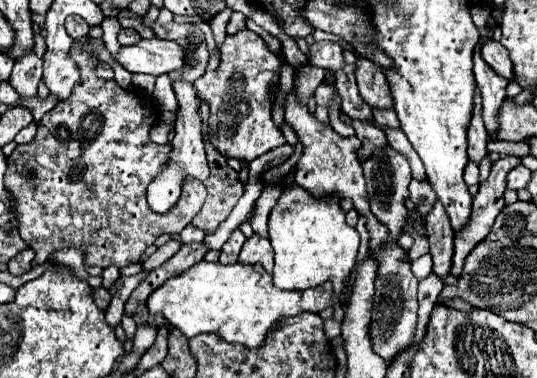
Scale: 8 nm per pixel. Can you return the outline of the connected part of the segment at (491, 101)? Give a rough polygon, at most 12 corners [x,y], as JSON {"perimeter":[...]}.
{"perimeter":[[474,50],[474,76],[484,100],[484,124],[498,134],[498,108],[508,80],[498,76]]}

